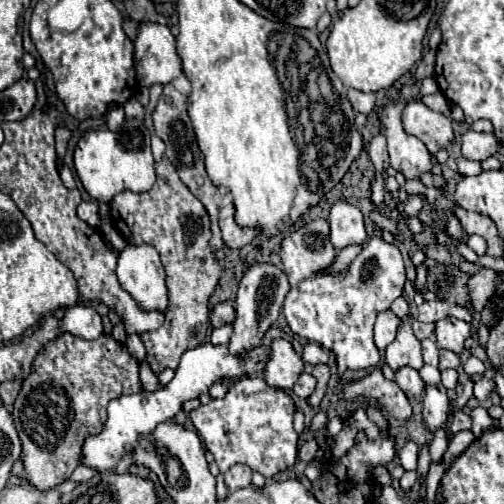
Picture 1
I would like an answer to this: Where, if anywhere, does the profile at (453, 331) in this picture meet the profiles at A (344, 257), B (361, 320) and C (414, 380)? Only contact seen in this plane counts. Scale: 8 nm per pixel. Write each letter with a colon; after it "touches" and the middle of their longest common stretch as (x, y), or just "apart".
A: apart
B: apart
C: apart

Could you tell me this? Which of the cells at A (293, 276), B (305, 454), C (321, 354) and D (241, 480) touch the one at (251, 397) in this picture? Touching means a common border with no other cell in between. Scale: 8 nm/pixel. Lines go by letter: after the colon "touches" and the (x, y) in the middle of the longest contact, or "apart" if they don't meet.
A: apart
B: touches (297, 451)
C: apart
D: touches (236, 464)

